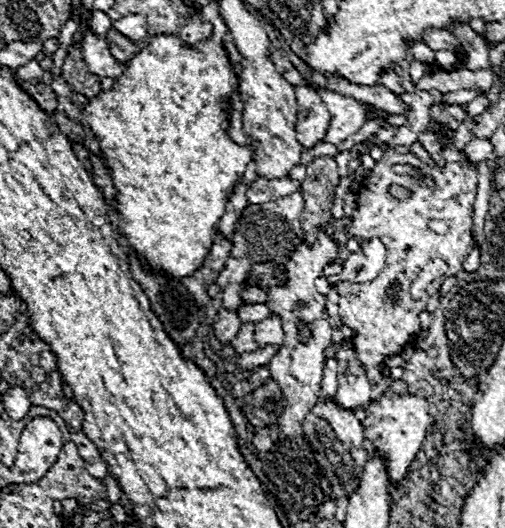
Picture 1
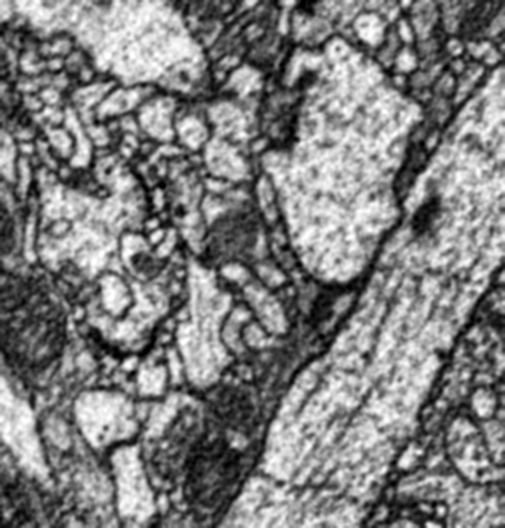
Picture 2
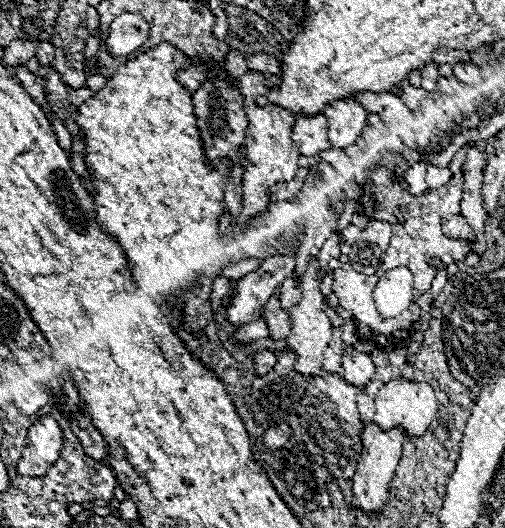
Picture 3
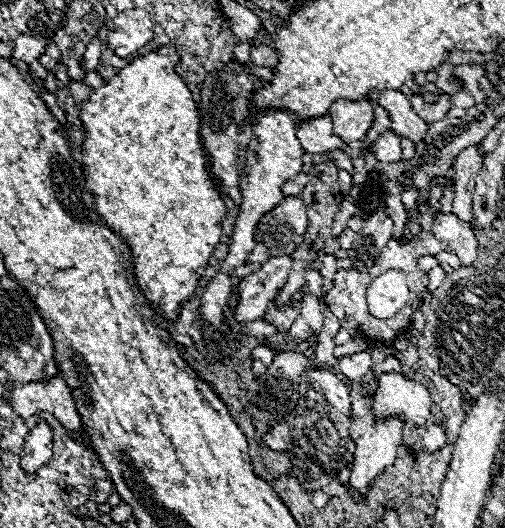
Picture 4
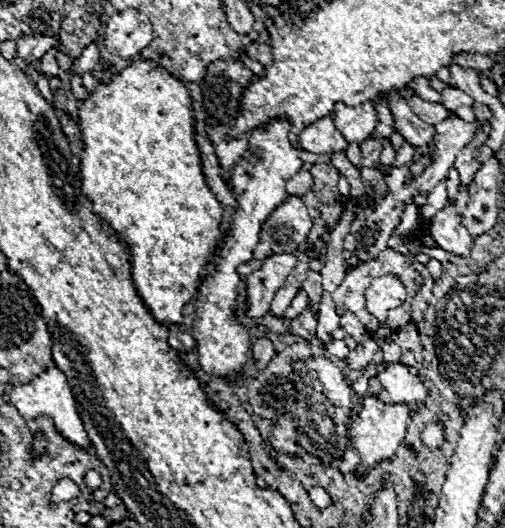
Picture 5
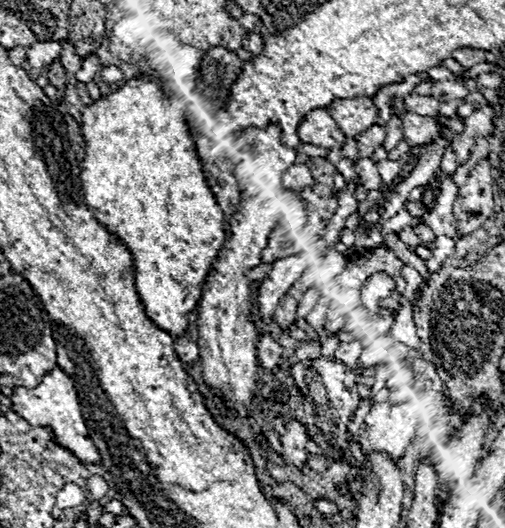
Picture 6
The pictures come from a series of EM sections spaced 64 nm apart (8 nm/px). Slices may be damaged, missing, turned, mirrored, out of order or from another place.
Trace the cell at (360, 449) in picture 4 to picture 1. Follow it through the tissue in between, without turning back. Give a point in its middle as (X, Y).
(367, 520)

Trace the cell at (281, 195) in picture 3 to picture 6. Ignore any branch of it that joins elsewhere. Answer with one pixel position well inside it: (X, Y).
(299, 177)

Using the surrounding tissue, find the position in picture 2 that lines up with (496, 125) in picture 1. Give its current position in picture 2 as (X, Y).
(8, 125)

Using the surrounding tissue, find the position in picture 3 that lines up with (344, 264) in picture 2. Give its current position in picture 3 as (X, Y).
(157, 269)

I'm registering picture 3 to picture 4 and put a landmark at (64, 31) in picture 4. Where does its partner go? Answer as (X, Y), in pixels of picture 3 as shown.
(59, 34)

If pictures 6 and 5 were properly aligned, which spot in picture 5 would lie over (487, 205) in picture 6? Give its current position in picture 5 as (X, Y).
(492, 212)

